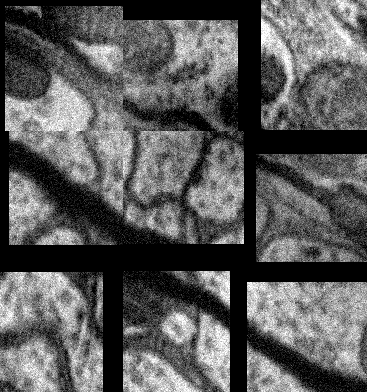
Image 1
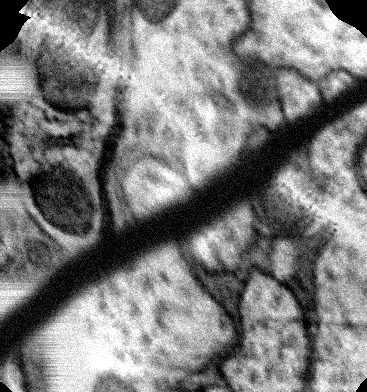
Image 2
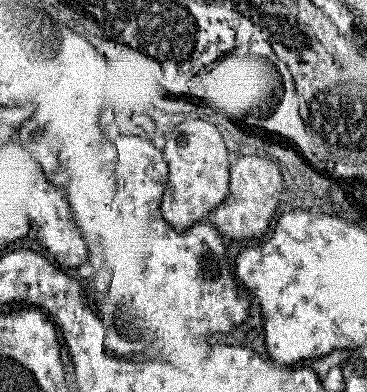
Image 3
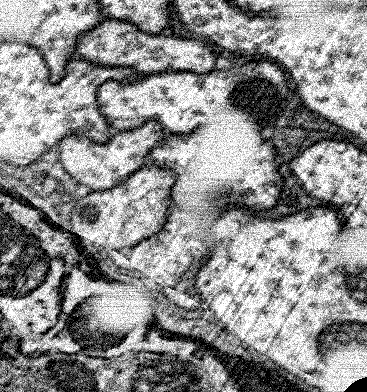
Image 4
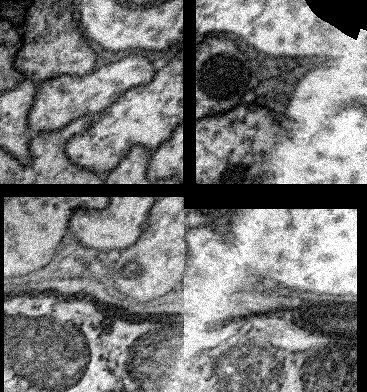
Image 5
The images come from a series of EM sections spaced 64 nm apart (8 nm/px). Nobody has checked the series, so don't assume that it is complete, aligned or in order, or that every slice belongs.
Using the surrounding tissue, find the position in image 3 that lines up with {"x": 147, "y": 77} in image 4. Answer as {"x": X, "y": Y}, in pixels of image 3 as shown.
{"x": 69, "y": 192}

